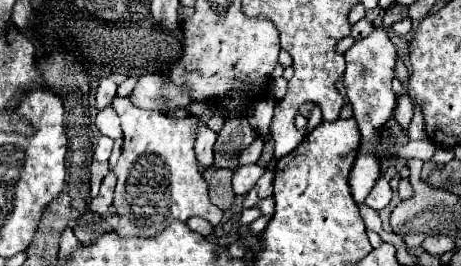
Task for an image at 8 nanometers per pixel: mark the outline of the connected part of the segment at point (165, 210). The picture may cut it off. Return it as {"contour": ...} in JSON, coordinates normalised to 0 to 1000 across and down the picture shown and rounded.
{"contour":[[[256,357],[243,380],[243,410],[265,447],[269,485],[265,590],[247,628],[252,711],[243,771],[260,808],[252,876],[260,891],[338,891],[373,831],[408,831],[421,808],[469,853],[486,801],[456,763],[451,703],[438,673],[421,575],[425,485],[438,470],[438,447],[373,447],[347,417],[286,402],[273,365]]]}

